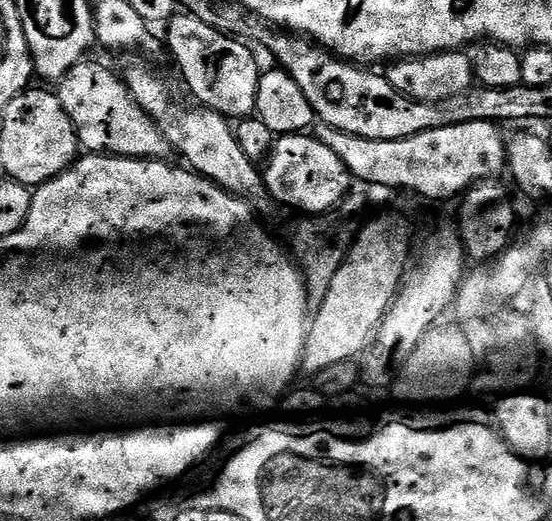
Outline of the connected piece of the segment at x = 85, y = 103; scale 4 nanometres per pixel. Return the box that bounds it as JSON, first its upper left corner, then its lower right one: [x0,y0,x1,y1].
[57,60,169,158]

